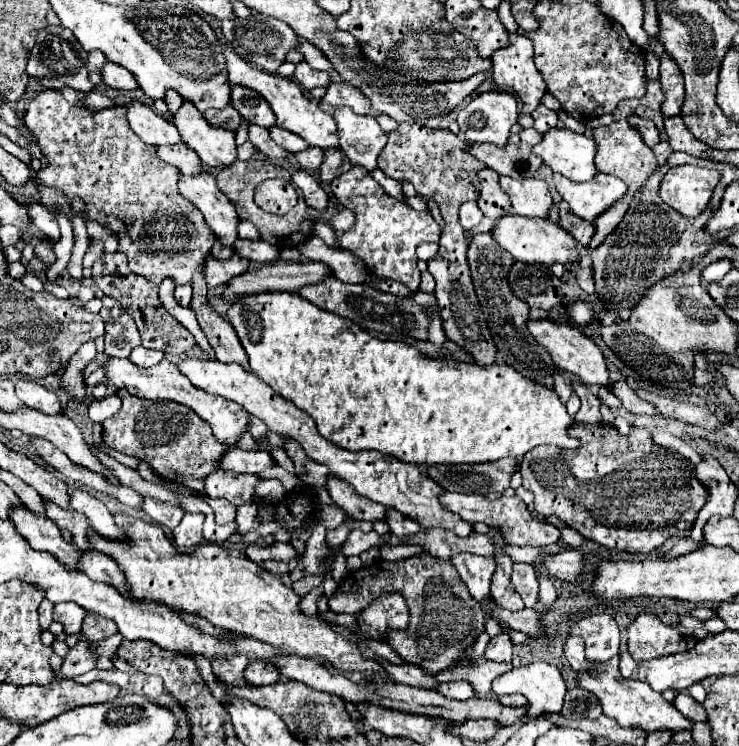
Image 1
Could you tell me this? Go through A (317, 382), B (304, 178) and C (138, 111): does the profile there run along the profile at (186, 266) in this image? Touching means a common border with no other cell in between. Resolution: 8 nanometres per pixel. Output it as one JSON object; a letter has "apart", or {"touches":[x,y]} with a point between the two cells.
{"A":{"touches":[239,341]},"B":"apart","C":{"touches":[133,129]}}

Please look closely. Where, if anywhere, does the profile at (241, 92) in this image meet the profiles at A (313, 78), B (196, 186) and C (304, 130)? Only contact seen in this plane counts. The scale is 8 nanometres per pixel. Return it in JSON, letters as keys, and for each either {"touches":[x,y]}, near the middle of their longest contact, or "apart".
{"A":"apart","B":"apart","C":{"touches":[261,96]}}

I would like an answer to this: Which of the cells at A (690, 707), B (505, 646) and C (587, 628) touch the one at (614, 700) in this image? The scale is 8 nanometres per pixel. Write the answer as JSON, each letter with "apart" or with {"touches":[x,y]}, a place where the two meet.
{"A":{"touches":[681,713]},"B":"apart","C":{"touches":[602,662]}}

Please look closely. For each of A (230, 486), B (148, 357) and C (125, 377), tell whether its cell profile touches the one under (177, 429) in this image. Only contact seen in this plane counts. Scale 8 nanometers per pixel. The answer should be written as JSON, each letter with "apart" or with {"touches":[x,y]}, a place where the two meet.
{"A":{"touches":[204,481]},"B":"apart","C":{"touches":[182,405]}}

